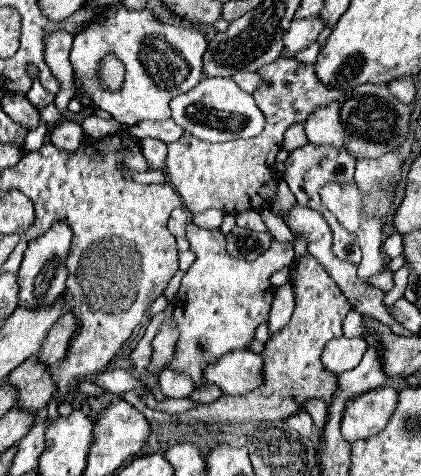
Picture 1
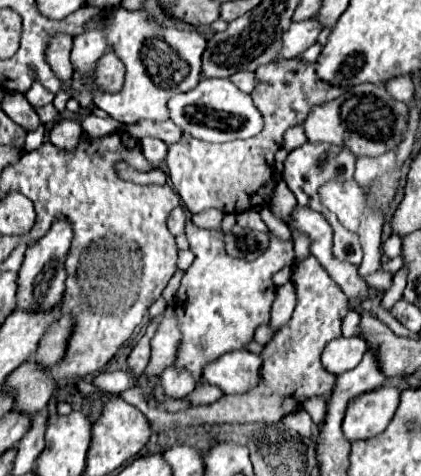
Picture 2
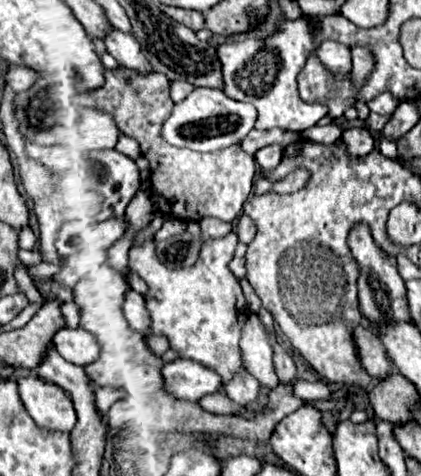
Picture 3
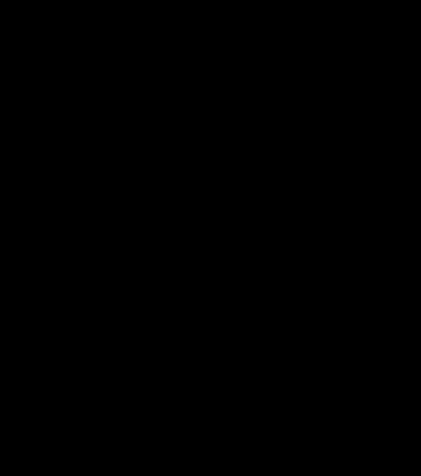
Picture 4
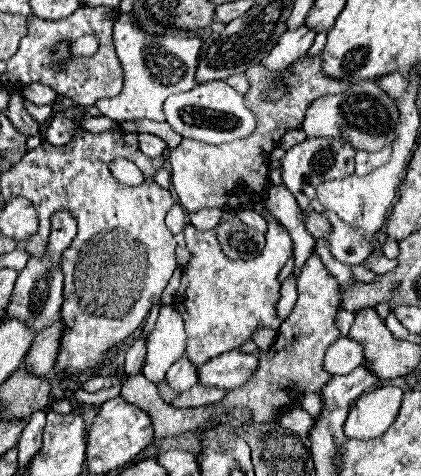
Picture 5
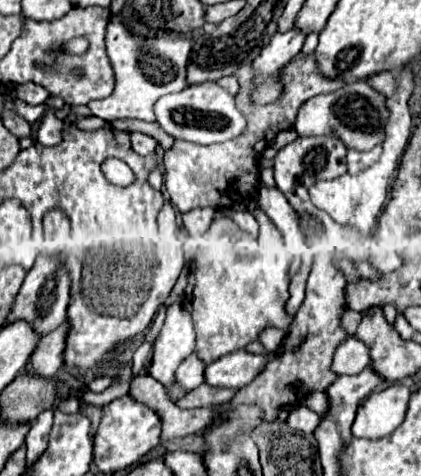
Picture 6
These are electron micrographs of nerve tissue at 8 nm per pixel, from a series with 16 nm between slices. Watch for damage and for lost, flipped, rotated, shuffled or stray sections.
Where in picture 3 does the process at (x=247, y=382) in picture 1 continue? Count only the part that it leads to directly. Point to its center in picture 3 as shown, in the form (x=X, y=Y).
(x=186, y=380)

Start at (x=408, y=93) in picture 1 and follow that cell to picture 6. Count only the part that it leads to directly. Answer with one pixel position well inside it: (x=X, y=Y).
(x=384, y=81)

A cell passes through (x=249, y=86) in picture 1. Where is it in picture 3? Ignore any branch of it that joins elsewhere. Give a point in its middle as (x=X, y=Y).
(x=179, y=91)

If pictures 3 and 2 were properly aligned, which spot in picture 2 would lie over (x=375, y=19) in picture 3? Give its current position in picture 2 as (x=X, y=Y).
(x=47, y=10)

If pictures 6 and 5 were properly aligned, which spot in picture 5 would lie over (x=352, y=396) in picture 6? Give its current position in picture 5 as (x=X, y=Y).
(x=344, y=396)

